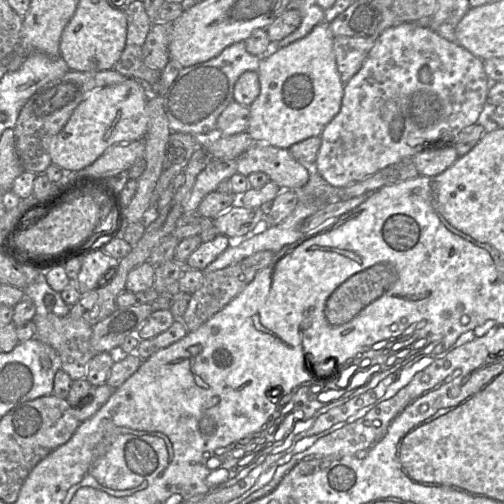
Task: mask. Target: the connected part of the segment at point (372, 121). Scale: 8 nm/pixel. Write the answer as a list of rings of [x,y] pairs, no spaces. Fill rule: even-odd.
[[[402,23],[398,26],[386,29],[377,37],[373,48],[360,70],[347,83],[345,83],[341,109],[320,135],[321,145],[315,160],[315,166],[318,173],[333,187],[344,188],[352,183],[364,180],[378,171],[400,162],[404,158],[412,158],[417,153],[426,149],[439,149],[445,145],[453,144],[457,136],[464,129],[479,123],[482,120],[483,115],[486,115],[490,82],[490,79],[484,71],[483,60],[461,47],[458,43],[453,43],[440,37],[429,27],[423,27],[417,23]],[[399,113],[404,120],[404,132],[398,141],[394,141],[389,134],[389,122],[394,115],[398,115]]]

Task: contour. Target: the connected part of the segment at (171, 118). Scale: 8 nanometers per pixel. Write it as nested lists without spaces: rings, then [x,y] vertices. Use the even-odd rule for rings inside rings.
[[[244,41],[225,48],[218,56],[190,67],[182,68],[163,95],[164,109],[172,132],[189,133],[199,138],[217,135],[217,119],[234,100],[237,79],[245,71],[258,71],[260,57],[250,54]]]

